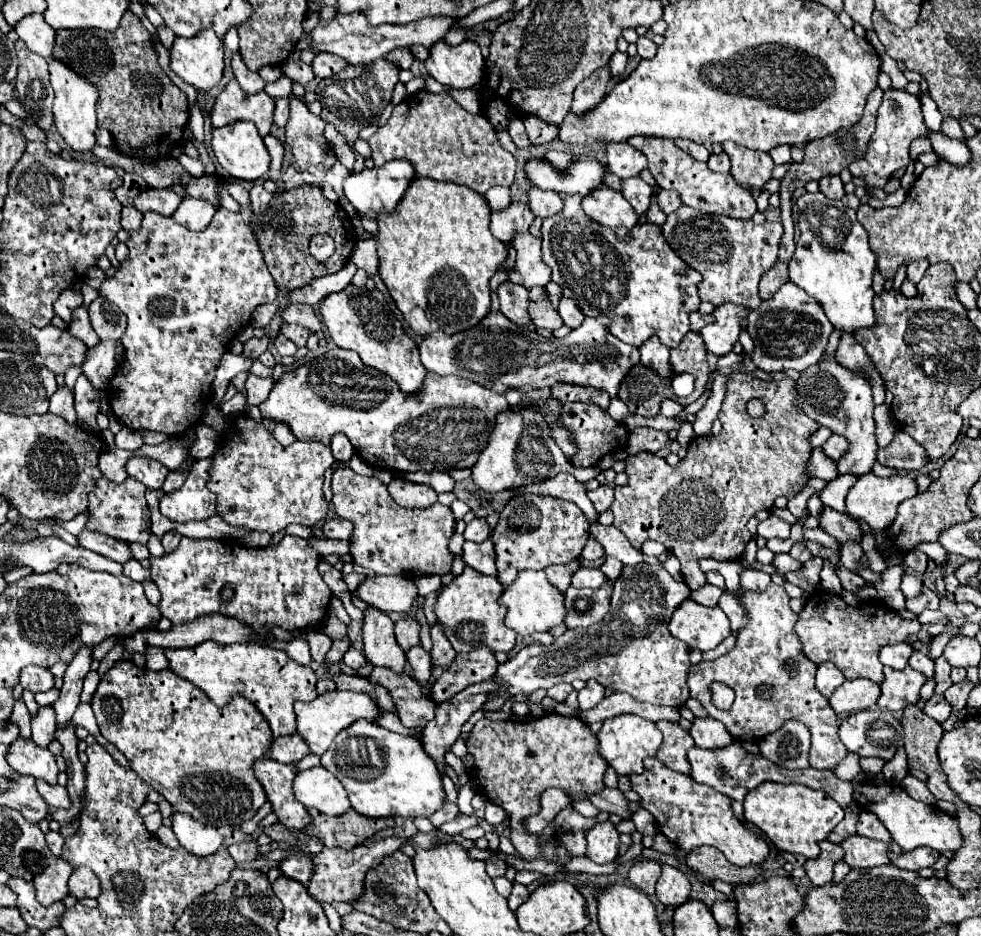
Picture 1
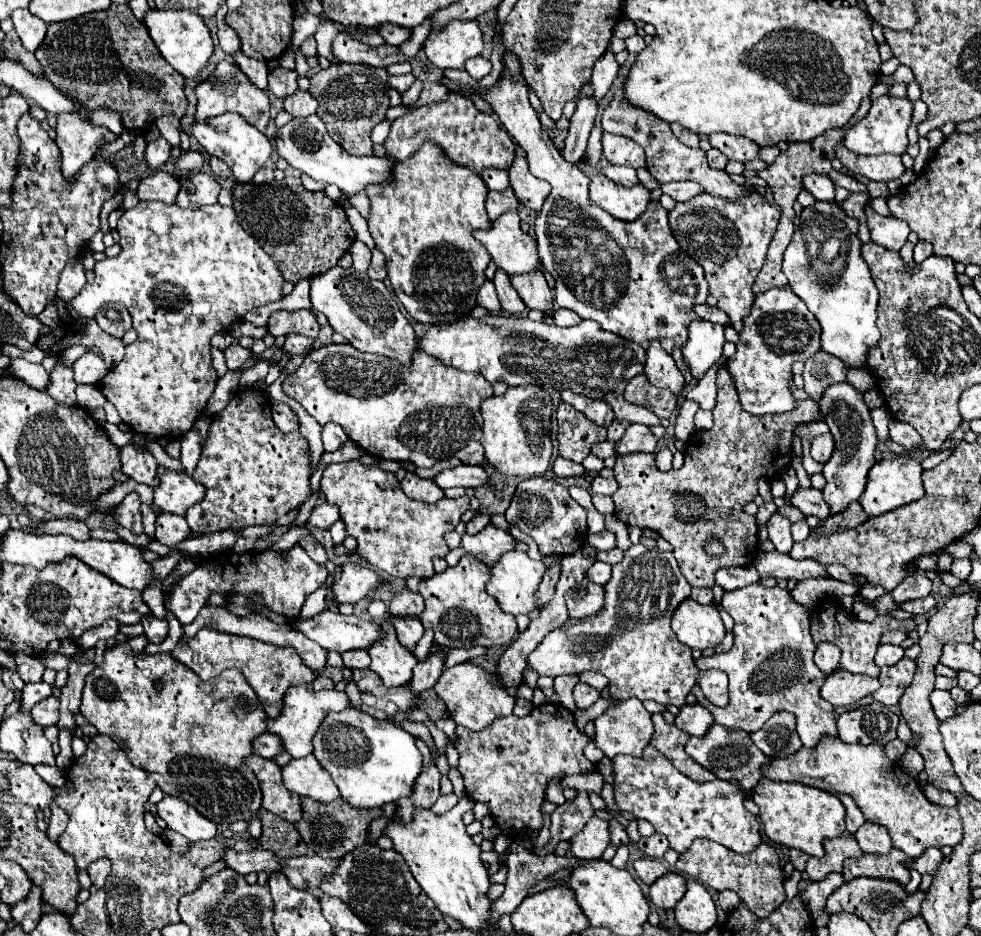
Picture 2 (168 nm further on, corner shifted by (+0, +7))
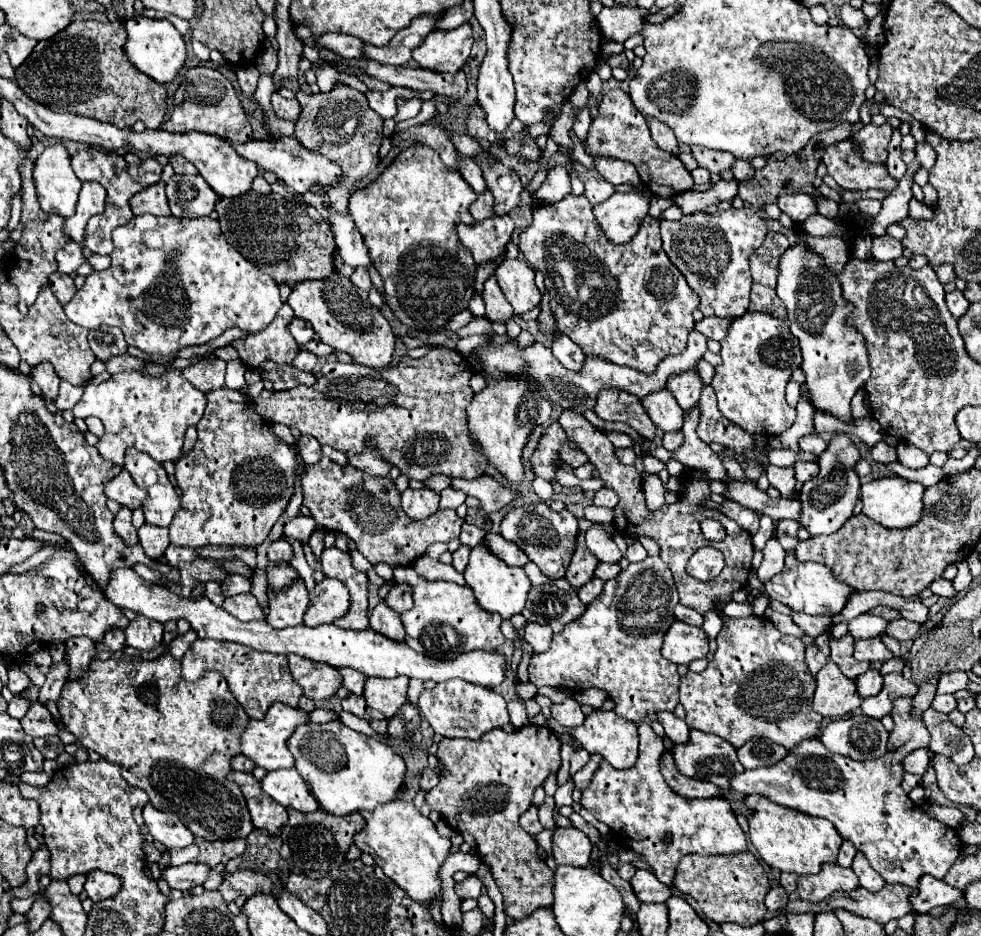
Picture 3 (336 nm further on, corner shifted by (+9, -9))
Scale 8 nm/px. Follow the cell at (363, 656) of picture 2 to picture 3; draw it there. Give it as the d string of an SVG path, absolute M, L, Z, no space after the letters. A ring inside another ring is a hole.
M340 668L340 674L344 678L344 686L356 694L356 696L362 696L364 692L364 682L366 682L366 676L362 672L356 672L352 668Z

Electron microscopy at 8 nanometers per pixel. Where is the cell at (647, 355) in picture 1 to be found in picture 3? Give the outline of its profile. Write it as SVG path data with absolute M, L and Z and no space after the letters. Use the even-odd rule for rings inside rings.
M666 388L660 392L652 392L652 396L642 398L642 406L658 430L662 432L682 430L684 412L680 412L680 406L676 404L676 400L672 400L672 394Z

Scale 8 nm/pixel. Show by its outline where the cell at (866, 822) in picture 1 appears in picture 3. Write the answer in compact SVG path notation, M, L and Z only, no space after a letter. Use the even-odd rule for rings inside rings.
M860 852L854 858L852 870L856 872L856 876L860 878L860 886L870 890L870 892L878 892L880 888L884 888L884 880L882 876L868 864L868 860L864 860L864 856L860 856Z

